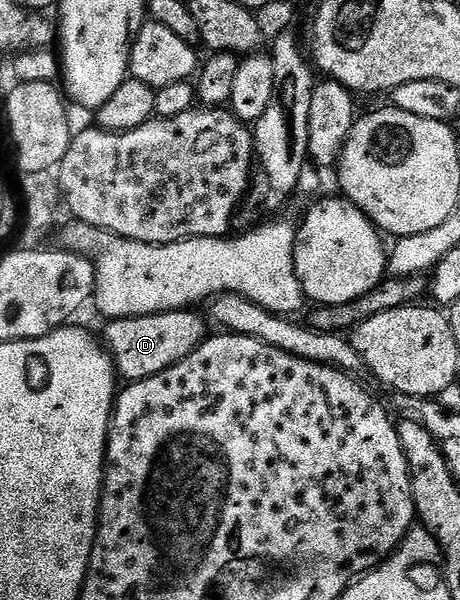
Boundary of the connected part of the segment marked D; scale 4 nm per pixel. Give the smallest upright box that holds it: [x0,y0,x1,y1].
[101,308,209,384]

